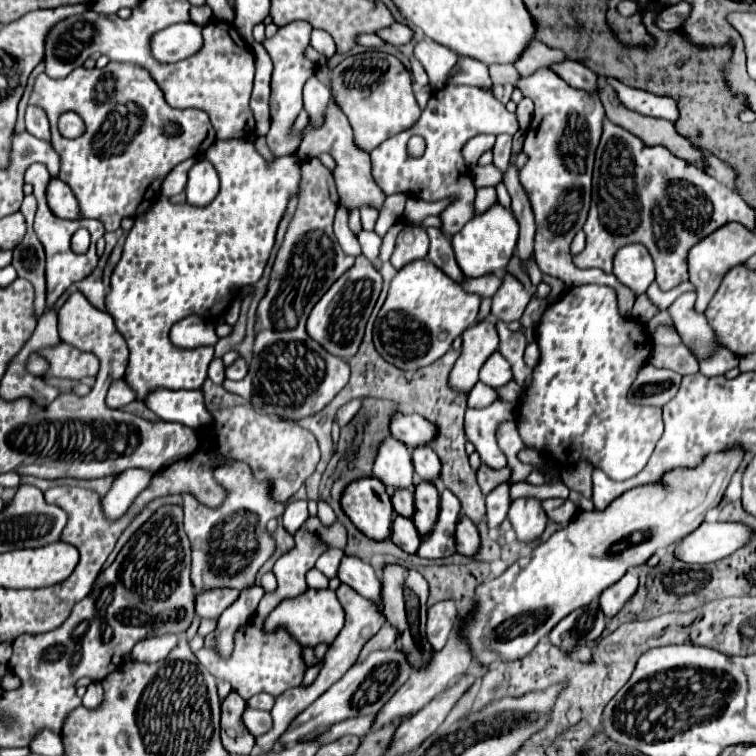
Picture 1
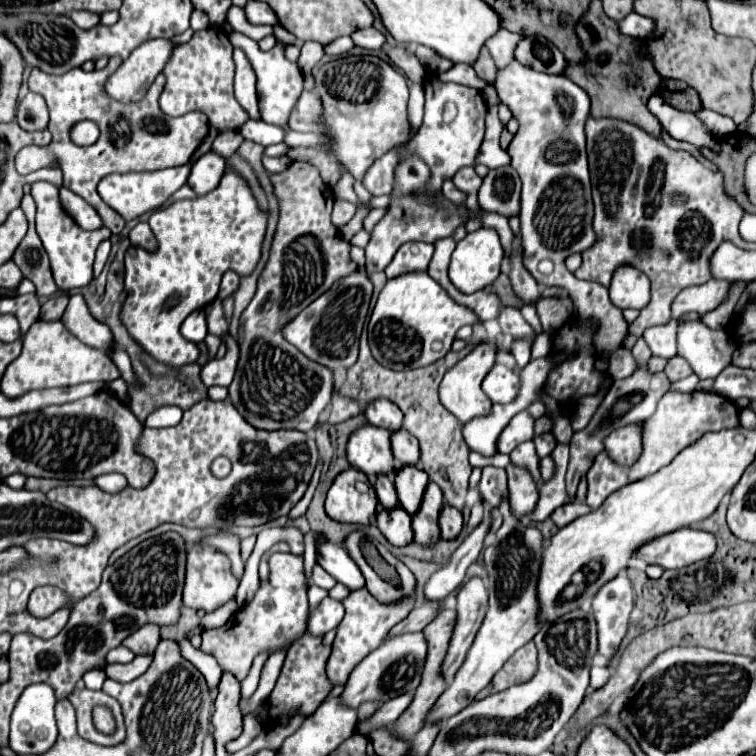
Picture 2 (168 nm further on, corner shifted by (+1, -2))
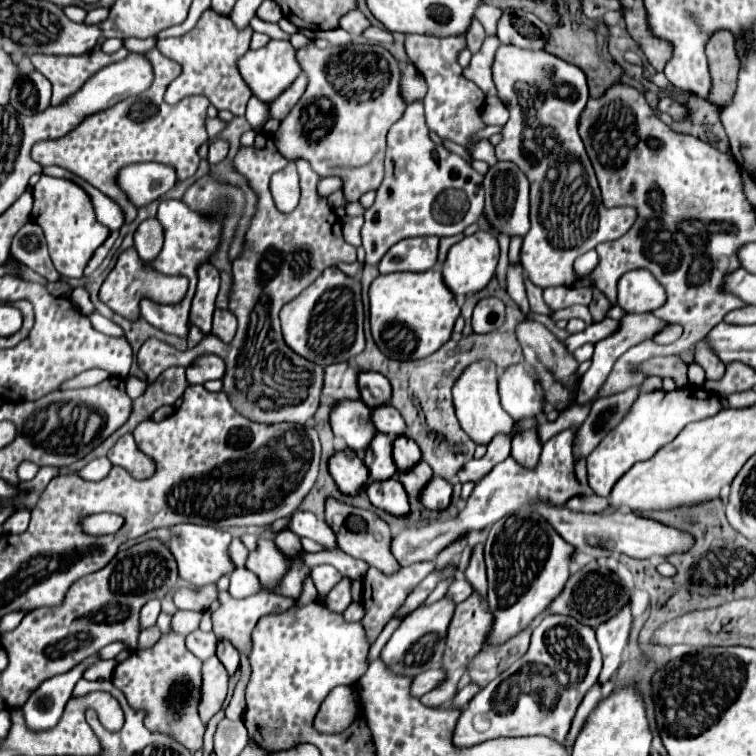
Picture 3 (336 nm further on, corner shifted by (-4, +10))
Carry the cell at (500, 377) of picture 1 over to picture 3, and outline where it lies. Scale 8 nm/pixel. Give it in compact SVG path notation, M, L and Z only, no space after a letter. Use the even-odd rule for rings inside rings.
M522 362L502 370L502 374L498 376L498 394L504 410L514 420L538 416L542 412L542 392Z

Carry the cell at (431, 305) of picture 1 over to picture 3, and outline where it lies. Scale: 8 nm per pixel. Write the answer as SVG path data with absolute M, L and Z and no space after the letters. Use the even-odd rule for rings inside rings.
M440 270L394 272L378 276L369 288L370 329L378 348L394 360L418 360L434 354L452 336L460 306L446 288Z

